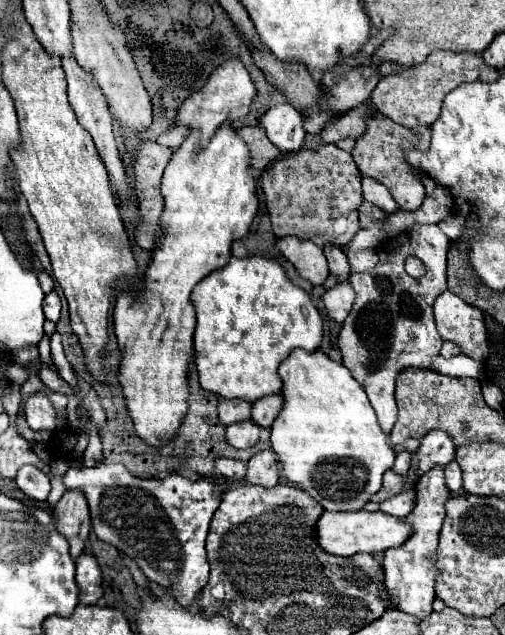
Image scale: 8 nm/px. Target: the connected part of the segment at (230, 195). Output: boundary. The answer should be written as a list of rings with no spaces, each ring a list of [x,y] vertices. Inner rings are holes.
[[[224,123],[216,133],[214,137],[210,139],[210,143],[206,147],[202,147],[200,151],[196,149],[200,143],[200,133],[192,131],[190,137],[180,145],[180,149],[174,153],[174,157],[170,159],[170,165],[166,167],[164,171],[164,177],[162,177],[162,195],[164,195],[164,213],[162,213],[162,229],[164,229],[164,235],[162,239],[158,241],[158,247],[154,249],[154,259],[146,271],[146,285],[144,285],[144,291],[140,293],[140,297],[136,301],[132,301],[132,297],[128,293],[120,293],[120,297],[116,299],[116,309],[114,309],[114,333],[118,337],[118,345],[120,345],[120,351],[122,351],[122,365],[120,365],[120,383],[124,387],[124,397],[128,401],[128,411],[130,411],[130,417],[134,421],[134,429],[136,429],[136,435],[142,437],[148,445],[154,445],[154,447],[160,447],[162,443],[166,443],[168,439],[172,439],[172,435],[176,433],[176,429],[180,427],[180,421],[184,419],[186,415],[186,401],[188,401],[188,379],[186,379],[186,371],[188,371],[188,361],[192,357],[192,335],[194,335],[194,327],[196,327],[196,309],[190,301],[190,293],[192,289],[212,271],[220,269],[224,263],[228,263],[230,259],[230,245],[232,241],[236,239],[242,239],[248,235],[248,229],[258,213],[258,195],[256,195],[256,179],[254,175],[250,173],[250,153],[248,153],[248,145],[244,143],[244,139],[238,135],[238,129],[232,127],[232,123]]]

